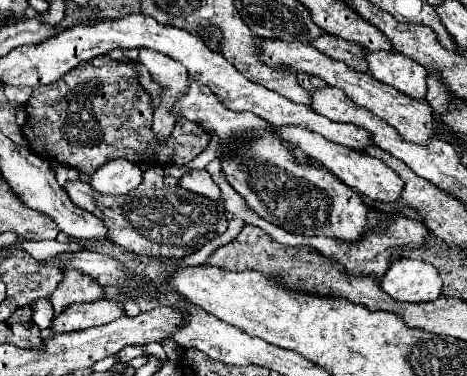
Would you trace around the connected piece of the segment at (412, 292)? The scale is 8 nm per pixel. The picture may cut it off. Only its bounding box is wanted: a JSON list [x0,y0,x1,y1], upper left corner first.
[380,259,442,303]

